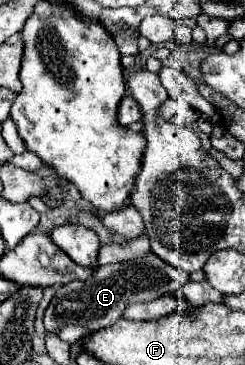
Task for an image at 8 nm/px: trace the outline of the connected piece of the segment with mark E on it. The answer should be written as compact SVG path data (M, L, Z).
M151 252L129 262L97 266L87 280L73 280L57 288L53 300L45 310L45 330L57 334L69 344L75 344L85 334L117 322L129 304L151 302L163 294L173 294L187 280L189 274L177 270L175 266L169 266L167 262L161 262L161 258Z

